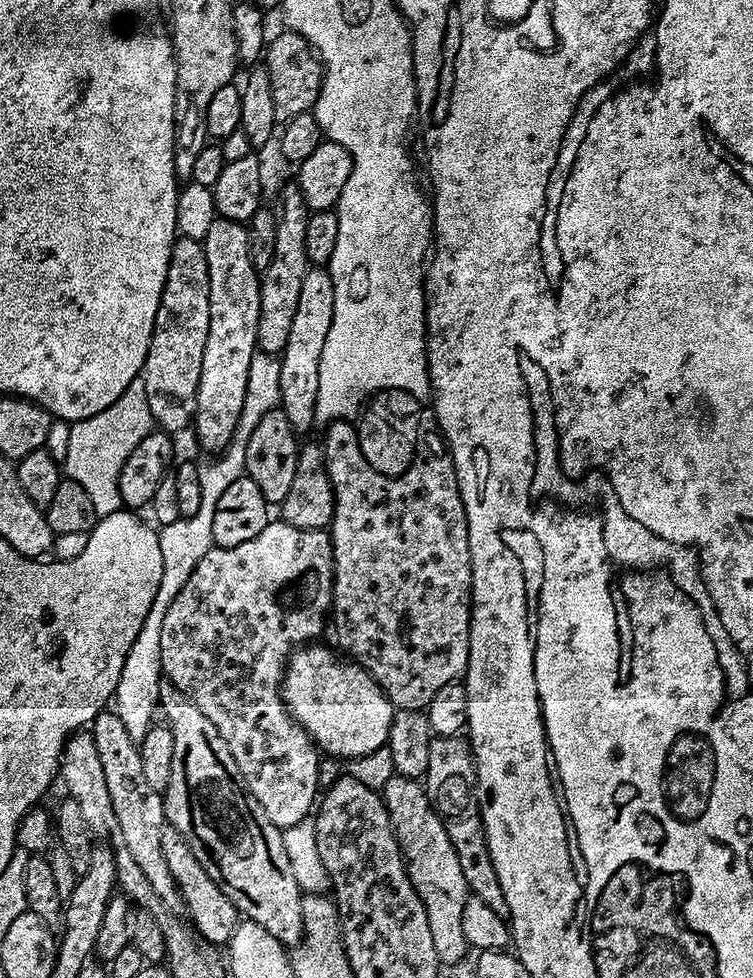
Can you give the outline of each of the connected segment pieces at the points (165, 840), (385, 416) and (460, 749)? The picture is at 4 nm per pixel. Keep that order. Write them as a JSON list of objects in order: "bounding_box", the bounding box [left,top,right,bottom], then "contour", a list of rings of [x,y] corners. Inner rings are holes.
[{"bounding_box":[162,826,240,945],"contour":[[[165,826],[162,830],[162,854],[166,857],[166,866],[170,866],[170,874],[173,875],[180,896],[184,900],[185,911],[192,915],[190,922],[199,937],[210,944],[225,945],[240,923],[240,915],[236,907],[206,874],[205,868],[194,858],[194,854],[184,843],[184,839],[180,837],[176,828]]]},{"bounding_box":[356,388,421,476],"contour":[[[400,388],[384,389],[371,397],[356,424],[359,449],[369,466],[387,476],[400,476],[408,469],[416,456],[421,410],[421,401]]]},{"bounding_box":[422,735,510,921],"contour":[[[467,735],[432,737],[430,762],[426,765],[422,783],[432,809],[438,814],[442,826],[446,826],[446,838],[450,838],[450,846],[454,846],[454,854],[458,854],[469,893],[482,898],[482,902],[486,902],[498,918],[507,921],[510,905],[506,902],[506,894],[502,894],[502,882],[498,882],[498,870],[494,870],[494,862],[490,858],[484,823],[480,817],[480,800],[476,796],[476,759]]]}]

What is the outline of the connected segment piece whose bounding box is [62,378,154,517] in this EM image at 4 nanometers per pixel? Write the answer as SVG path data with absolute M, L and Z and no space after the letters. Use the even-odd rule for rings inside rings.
M140 378L130 382L115 402L106 406L106 410L72 424L70 447L66 450L62 468L67 479L76 480L78 486L90 494L97 517L121 511L118 478L122 474L122 466L126 458L130 458L130 450L134 450L134 446L138 446L138 442L142 442L142 438L153 430L150 402L146 402L146 386Z

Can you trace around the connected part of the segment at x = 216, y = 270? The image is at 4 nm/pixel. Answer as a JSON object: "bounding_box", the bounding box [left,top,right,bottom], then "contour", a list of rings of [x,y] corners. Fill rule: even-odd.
{"bounding_box":[194,218,260,454],"contour":[[[216,218],[203,238],[206,266],[210,274],[210,330],[206,334],[206,354],[202,354],[202,378],[198,382],[198,398],[194,429],[196,440],[208,454],[224,451],[242,414],[242,402],[246,398],[246,378],[250,374],[250,358],[257,352],[256,327],[260,313],[260,276],[252,265],[247,227],[238,220]]]}

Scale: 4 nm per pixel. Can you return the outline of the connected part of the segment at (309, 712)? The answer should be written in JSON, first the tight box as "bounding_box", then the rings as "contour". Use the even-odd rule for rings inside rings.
{"bounding_box":[282,642,394,758],"contour":[[[320,642],[301,646],[286,661],[282,695],[293,720],[308,731],[321,753],[353,758],[387,745],[394,706],[365,668],[347,663],[340,664]]]}

